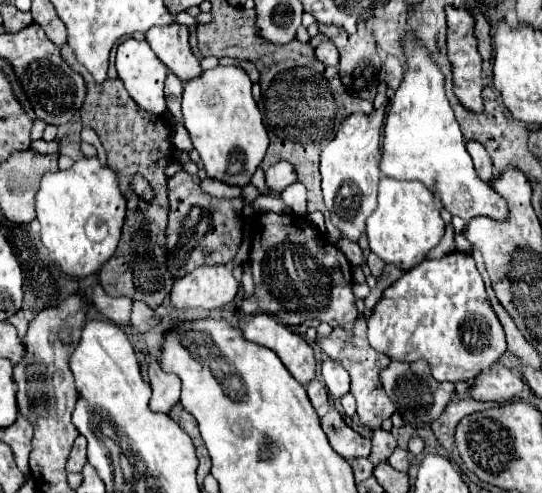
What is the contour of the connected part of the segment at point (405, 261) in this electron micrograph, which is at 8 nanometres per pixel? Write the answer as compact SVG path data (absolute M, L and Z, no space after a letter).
M389 177L379 181L379 201L375 211L367 217L369 247L379 259L407 271L425 259L443 237L443 231L445 223L439 217L435 195L421 181L399 181Z

